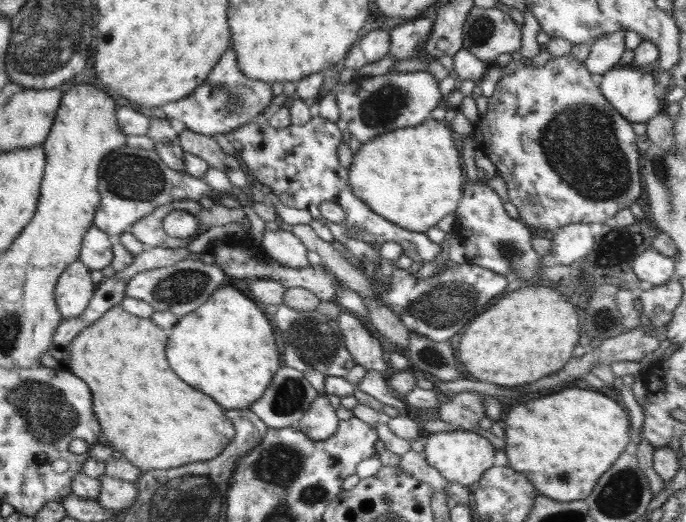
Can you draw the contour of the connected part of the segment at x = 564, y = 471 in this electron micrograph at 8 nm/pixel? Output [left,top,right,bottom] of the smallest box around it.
[504,385,631,502]

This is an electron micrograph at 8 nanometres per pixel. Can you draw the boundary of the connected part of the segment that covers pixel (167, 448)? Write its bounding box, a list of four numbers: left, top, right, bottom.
[69,304,236,472]

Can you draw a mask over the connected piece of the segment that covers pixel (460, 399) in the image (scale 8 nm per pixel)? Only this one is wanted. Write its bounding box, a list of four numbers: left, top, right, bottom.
[437,392,486,431]

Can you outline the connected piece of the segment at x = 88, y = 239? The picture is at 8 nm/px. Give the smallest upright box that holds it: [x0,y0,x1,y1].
[79,227,113,270]

